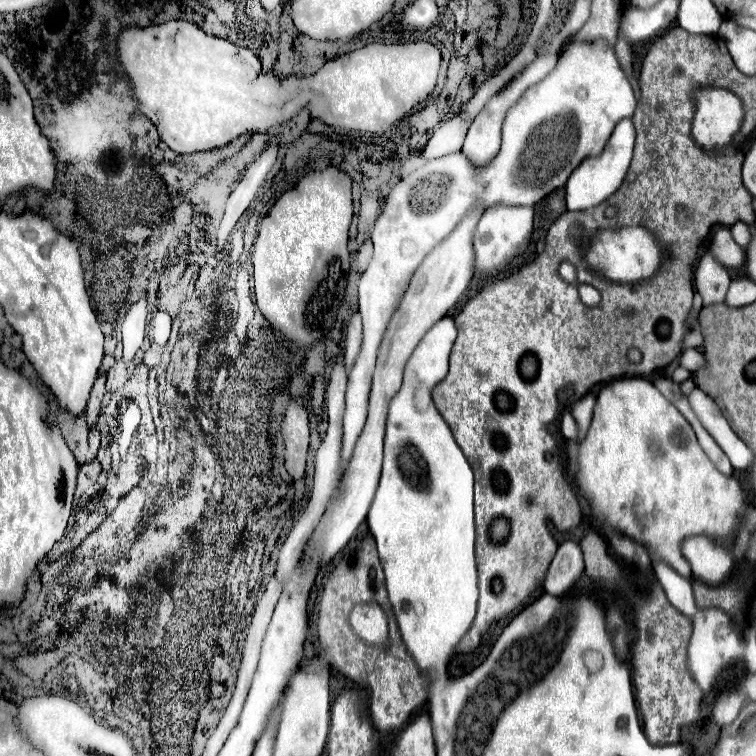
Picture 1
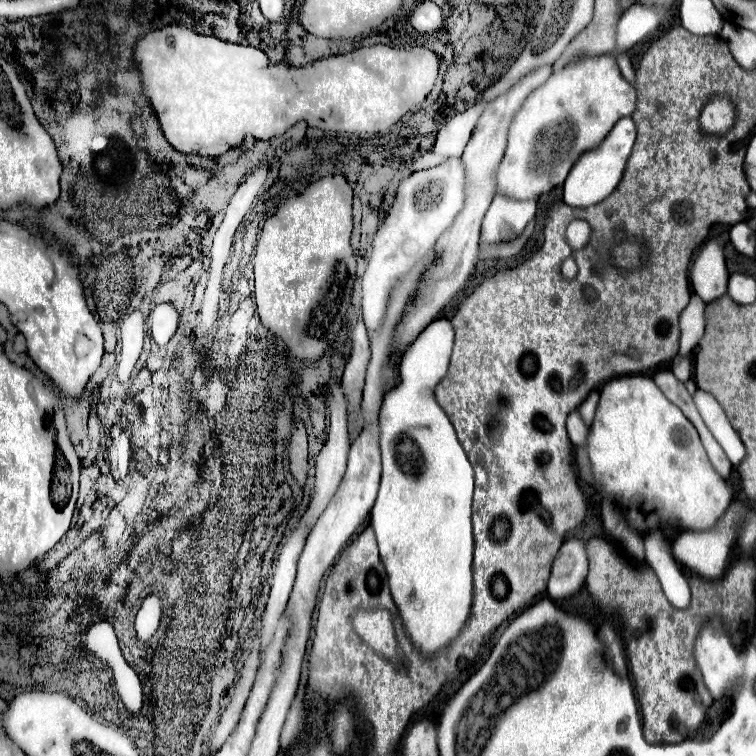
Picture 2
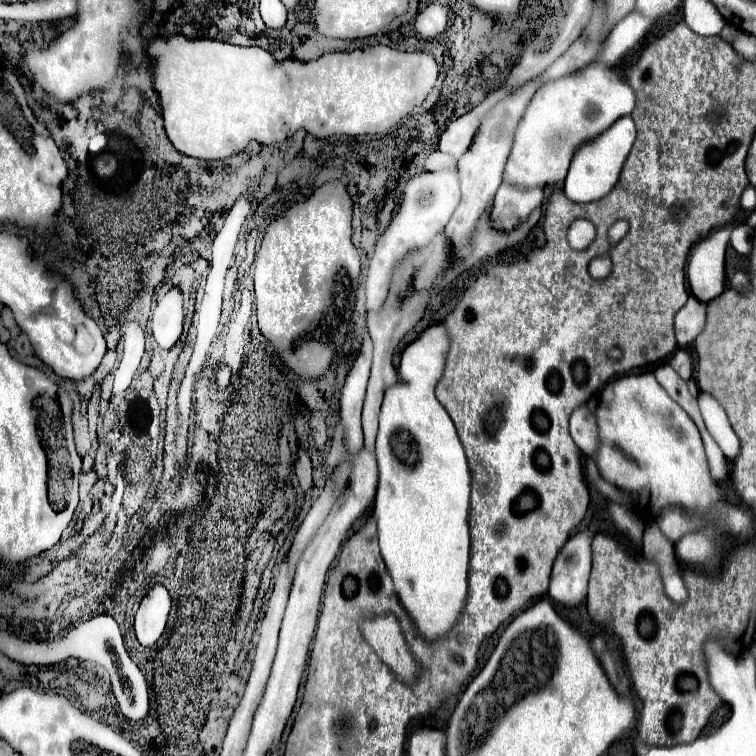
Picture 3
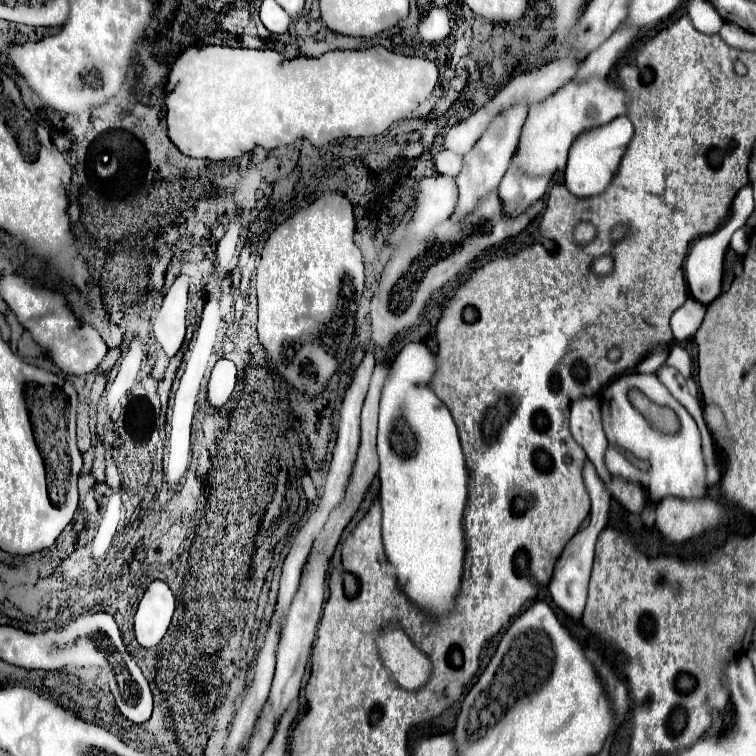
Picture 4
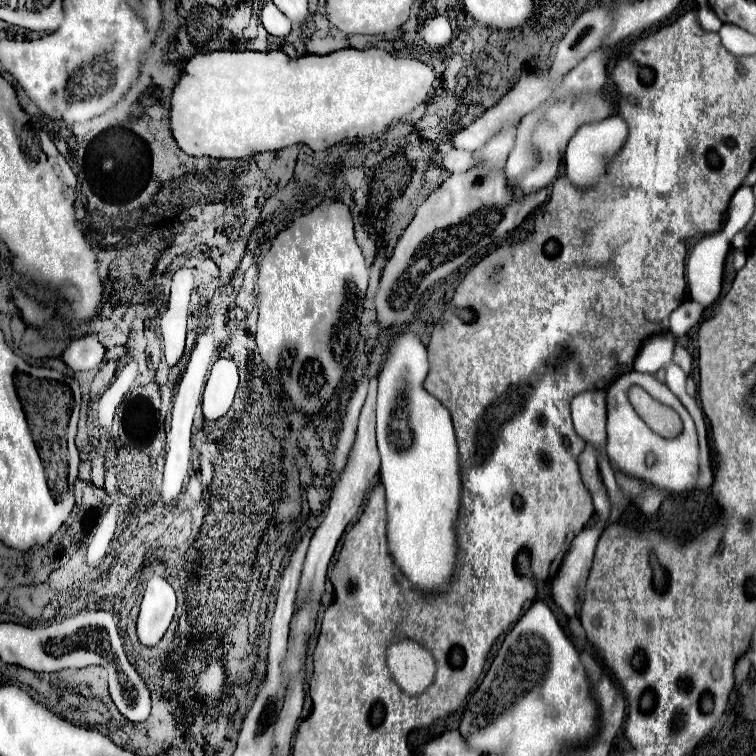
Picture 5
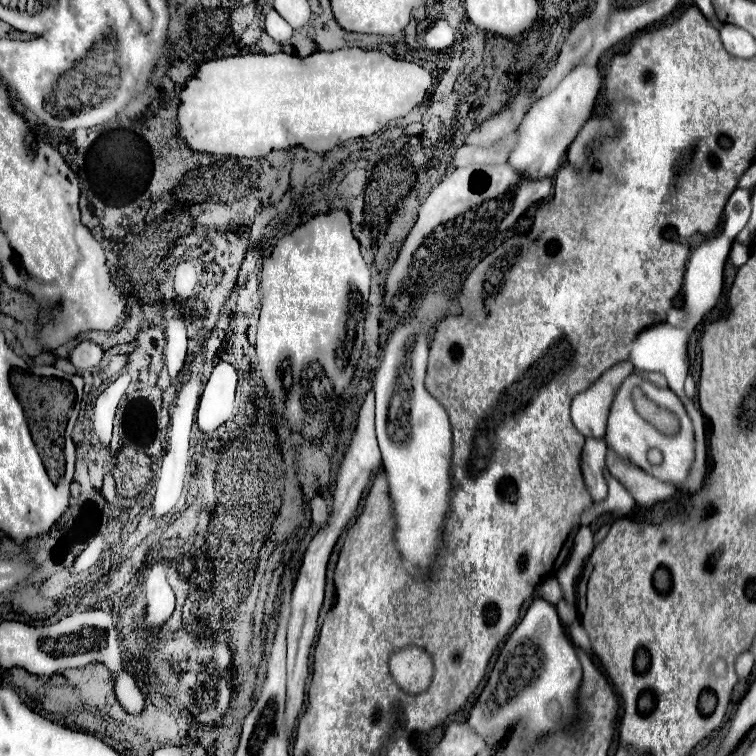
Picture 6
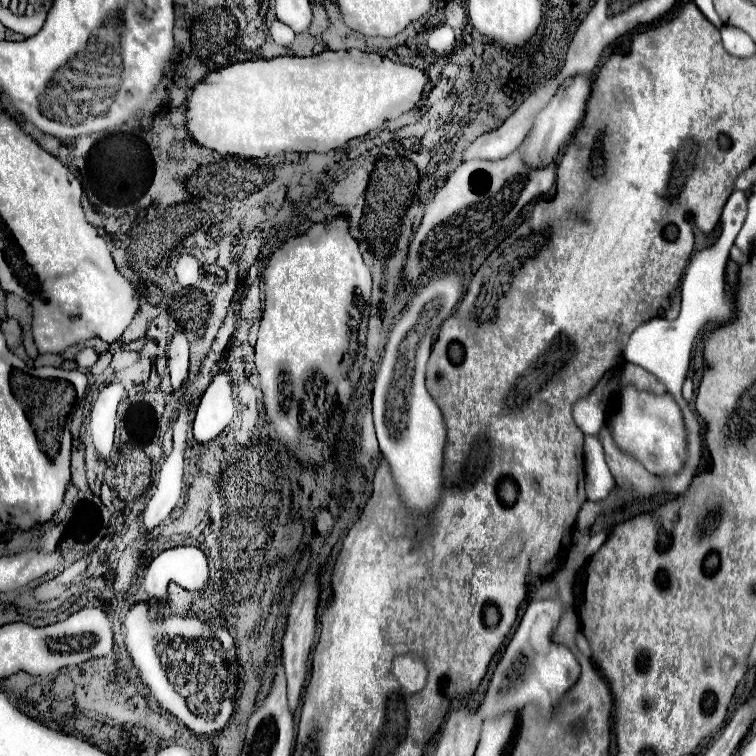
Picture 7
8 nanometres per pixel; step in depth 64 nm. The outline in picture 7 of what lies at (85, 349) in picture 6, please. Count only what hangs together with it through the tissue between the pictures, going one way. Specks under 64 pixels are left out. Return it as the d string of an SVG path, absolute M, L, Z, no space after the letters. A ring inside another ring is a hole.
M86 348L82 350L78 356L76 356L76 362L80 368L88 368L88 366L94 366L98 360L98 352L92 350L92 348Z

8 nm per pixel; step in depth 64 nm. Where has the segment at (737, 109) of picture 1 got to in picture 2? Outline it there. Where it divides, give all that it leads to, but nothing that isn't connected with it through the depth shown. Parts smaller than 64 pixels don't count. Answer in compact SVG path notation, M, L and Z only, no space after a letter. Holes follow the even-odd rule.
M714 96L700 114L700 128L706 134L724 134L734 122L734 104L726 96Z

